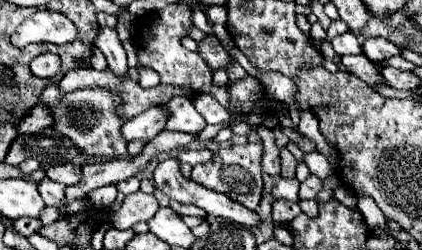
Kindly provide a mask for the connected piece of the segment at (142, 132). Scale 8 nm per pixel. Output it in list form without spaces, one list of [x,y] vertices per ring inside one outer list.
[[[158,104],[128,120],[122,126],[122,134],[128,140],[140,140],[140,138],[150,140],[164,130],[164,124],[166,124],[166,108],[164,104]]]

